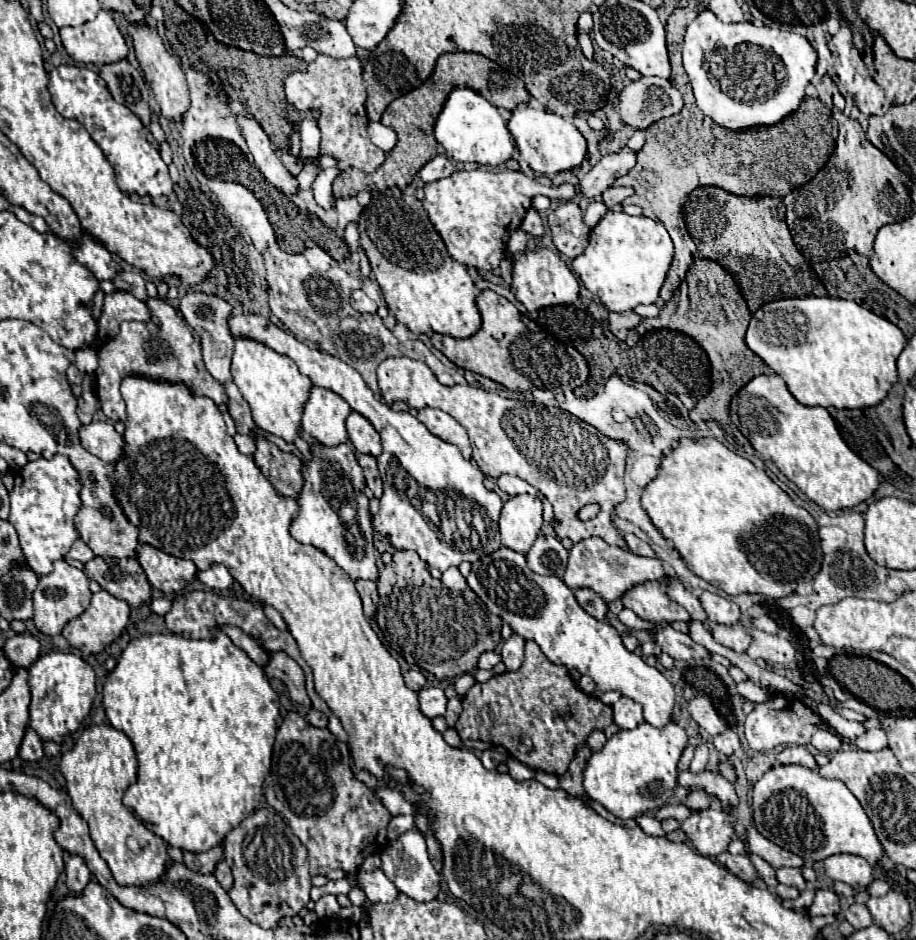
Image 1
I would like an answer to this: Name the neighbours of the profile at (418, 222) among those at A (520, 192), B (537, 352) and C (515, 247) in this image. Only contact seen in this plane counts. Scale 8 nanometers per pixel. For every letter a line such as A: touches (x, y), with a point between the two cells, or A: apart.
A: touches (441, 236)
B: touches (472, 333)
C: apart

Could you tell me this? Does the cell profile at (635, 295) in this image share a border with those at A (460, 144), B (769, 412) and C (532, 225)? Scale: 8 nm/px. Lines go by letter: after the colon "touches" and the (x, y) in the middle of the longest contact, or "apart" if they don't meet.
A: apart
B: apart
C: apart

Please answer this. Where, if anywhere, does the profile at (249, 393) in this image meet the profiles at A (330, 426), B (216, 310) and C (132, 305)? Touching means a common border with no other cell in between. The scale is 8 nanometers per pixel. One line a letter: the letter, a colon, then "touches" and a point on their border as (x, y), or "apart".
A: touches (302, 408)
B: touches (231, 360)
C: apart

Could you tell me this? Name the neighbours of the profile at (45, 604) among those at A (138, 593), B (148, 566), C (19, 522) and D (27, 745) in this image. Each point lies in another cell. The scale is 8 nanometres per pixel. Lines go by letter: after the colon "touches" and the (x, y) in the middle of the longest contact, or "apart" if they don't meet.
A: touches (87, 576)
B: apart
C: touches (52, 567)
D: apart

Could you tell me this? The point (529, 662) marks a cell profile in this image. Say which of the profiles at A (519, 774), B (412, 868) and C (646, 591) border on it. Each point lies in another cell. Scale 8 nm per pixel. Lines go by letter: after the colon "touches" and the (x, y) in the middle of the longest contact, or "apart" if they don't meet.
A: touches (523, 763)
B: apart
C: apart

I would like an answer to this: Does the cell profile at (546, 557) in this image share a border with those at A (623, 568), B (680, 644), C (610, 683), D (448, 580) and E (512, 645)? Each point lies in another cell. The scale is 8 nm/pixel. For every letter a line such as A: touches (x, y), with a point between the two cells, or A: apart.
A: touches (566, 565)
B: apart
C: touches (538, 573)
D: apart
E: apart

